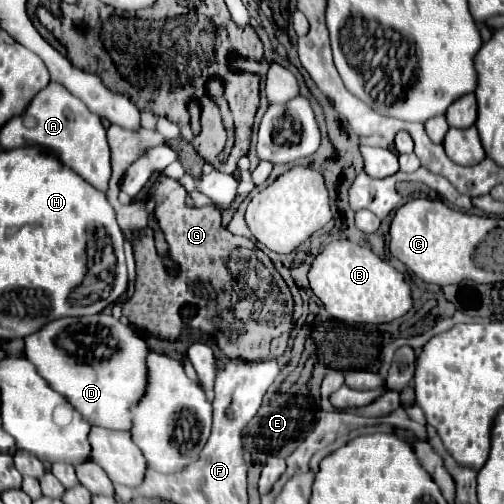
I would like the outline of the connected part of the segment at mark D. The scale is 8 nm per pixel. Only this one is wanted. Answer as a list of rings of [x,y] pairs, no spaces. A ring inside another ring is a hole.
[[[89,315],[89,317],[63,317],[43,325],[35,335],[27,335],[25,341],[25,357],[37,367],[39,375],[49,383],[51,389],[61,393],[71,405],[91,423],[109,429],[131,429],[131,413],[129,407],[143,397],[147,385],[147,343],[137,335],[137,331],[111,315]],[[107,327],[111,339],[115,341],[115,355],[111,359],[99,359],[99,363],[79,363],[79,359],[71,359],[63,347],[101,347],[99,329]]]

